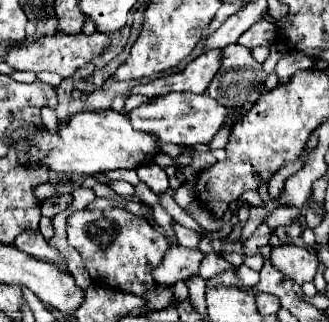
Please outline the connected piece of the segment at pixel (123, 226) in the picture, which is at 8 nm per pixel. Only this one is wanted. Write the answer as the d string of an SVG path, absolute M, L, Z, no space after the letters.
M111 207L109 211L103 209L83 209L67 217L67 241L77 253L83 257L85 269L89 271L93 281L99 281L103 285L111 285L115 289L121 289L125 293L133 295L143 295L143 289L151 289L151 285L157 285L155 279L151 277L153 269L159 267L159 261L163 261L167 253L167 239L143 217L137 217L121 207Z

